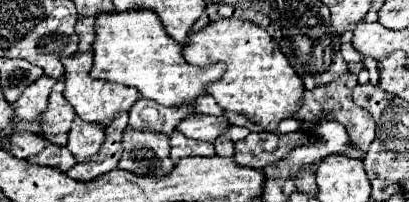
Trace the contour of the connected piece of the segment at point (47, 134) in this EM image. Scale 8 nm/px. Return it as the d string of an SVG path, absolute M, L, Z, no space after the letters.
M59 81L49 97L47 111L41 113L41 135L55 145L67 145L67 135L71 121L75 119L75 111L69 107L67 99L63 97L63 83Z

